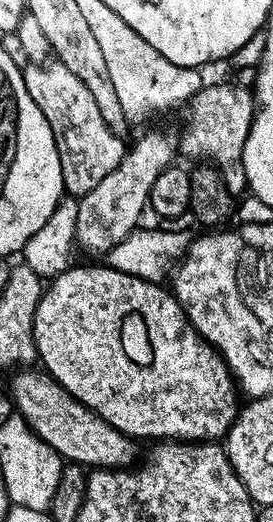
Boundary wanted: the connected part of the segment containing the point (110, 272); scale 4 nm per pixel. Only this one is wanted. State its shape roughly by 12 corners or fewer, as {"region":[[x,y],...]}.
{"region":[[67,267],[38,359],[128,436],[218,441],[240,391],[178,298]]}

